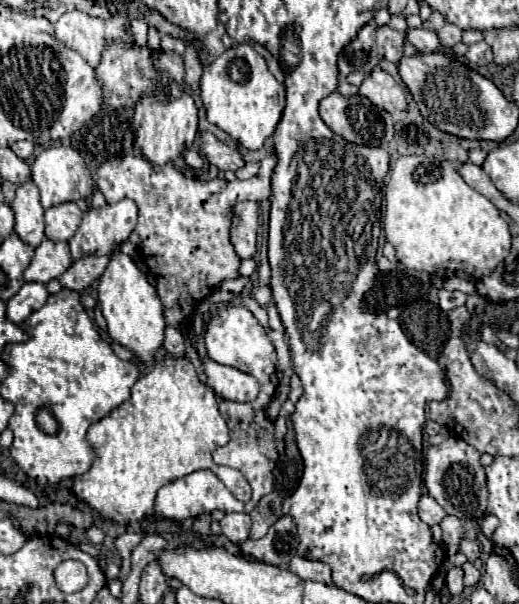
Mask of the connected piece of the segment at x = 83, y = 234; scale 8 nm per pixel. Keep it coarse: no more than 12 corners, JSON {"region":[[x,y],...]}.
{"region":[[133,200],[91,208],[69,240],[73,260],[109,254],[137,224]]}

